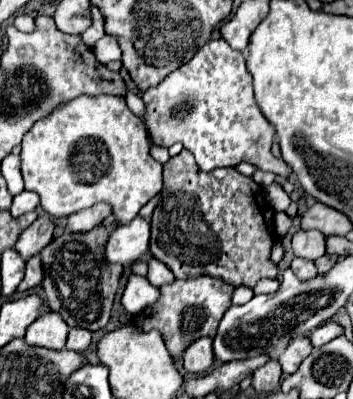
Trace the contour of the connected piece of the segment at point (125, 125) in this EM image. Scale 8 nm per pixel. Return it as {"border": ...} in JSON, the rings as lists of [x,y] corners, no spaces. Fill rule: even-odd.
{"border":[[[79,96],[67,104],[61,104],[59,108],[55,108],[55,112],[51,112],[49,116],[45,116],[43,120],[37,120],[33,124],[33,128],[25,134],[23,144],[21,144],[21,170],[23,170],[23,180],[25,180],[25,190],[33,190],[39,194],[41,198],[41,208],[55,218],[65,218],[67,212],[79,212],[83,208],[91,208],[97,202],[107,202],[113,208],[113,216],[119,224],[129,224],[139,210],[163,188],[163,164],[157,162],[151,154],[149,154],[149,136],[147,136],[147,128],[143,124],[141,118],[137,118],[125,104],[125,98],[121,96]],[[81,174],[95,174],[95,182],[83,182]]]}

